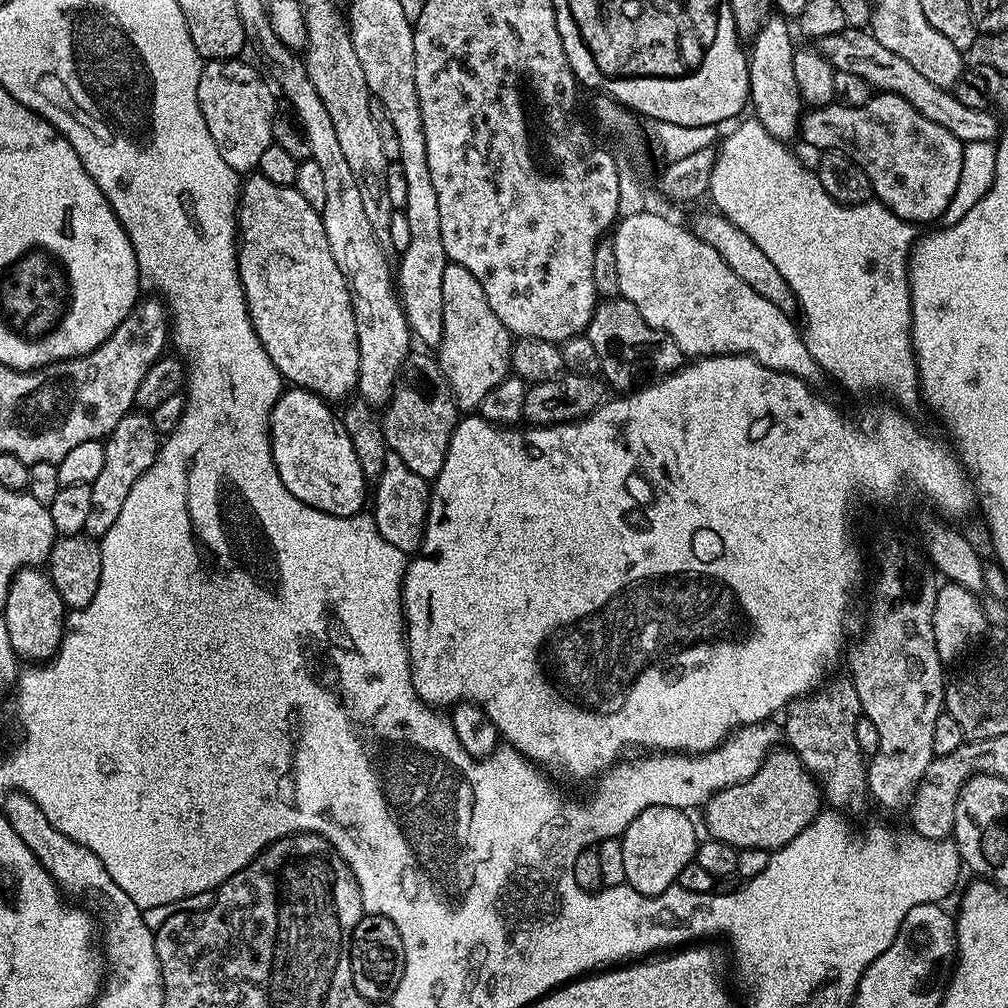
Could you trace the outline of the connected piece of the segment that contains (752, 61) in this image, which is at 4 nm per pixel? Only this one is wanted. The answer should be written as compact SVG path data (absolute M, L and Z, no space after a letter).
M769 15L750 40L752 44L748 58L750 108L756 111L753 112L755 119L763 124L766 131L773 134L795 133L802 119L802 101L798 81L794 78L794 54L797 45L792 44L792 32L788 29L787 23L789 21L783 15Z

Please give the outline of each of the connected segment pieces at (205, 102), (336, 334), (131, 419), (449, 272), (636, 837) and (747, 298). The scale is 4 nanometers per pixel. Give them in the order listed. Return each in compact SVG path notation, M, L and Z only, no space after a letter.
M212 58L205 63L198 82L198 106L218 154L237 174L248 174L259 165L262 150L273 144L272 118L278 111L272 88L244 58Z
M252 174L243 181L238 201L238 251L236 254L236 265L240 271L242 290L248 307L248 317L252 319L254 330L270 358L274 362L281 377L289 385L298 388L307 388L309 392L315 392L323 396L329 402L343 401L345 397L355 389L358 378L358 340L356 338L356 323L354 322L354 310L352 309L352 292L348 289L346 278L334 260L334 254L330 250L330 242L326 238L323 215L294 186L272 182L270 178L259 174Z
M133 410L124 415L114 426L114 430L107 433L104 440L106 450L106 462L94 478L92 483L92 507L88 509L86 518L87 535L93 538L103 537L106 530L114 524L114 518L118 518L118 510L122 508L122 502L126 500L126 494L130 492L130 486L134 484L144 469L151 466L156 459L158 451L158 429L152 422L151 415L144 416L139 410Z
M450 262L446 270L442 270L442 338L438 345L438 363L448 383L448 389L456 399L457 409L475 409L482 402L484 395L509 375L513 343L512 333L498 318L498 314L494 314L490 302L486 302L486 294L478 278L474 278L474 274L466 266Z
M662 804L650 805L639 812L619 837L622 846L624 878L633 893L644 898L655 898L673 887L680 871L693 863L696 852L696 828L689 813L683 808Z
M645 210L638 214L630 214L623 217L615 225L614 228L614 250L618 254L618 282L620 283L619 295L625 300L629 300L633 306L642 314L642 318L646 318L646 322L650 322L655 328L659 328L661 332L674 338L674 342L688 358L699 358L702 356L715 356L717 354L747 354L753 358L758 358L761 364L767 368L776 368L779 372L792 372L795 376L809 382L816 382L819 376L822 376L820 364L810 354L810 350L806 346L801 329L792 325L792 320L775 304L772 300L767 300L765 294L759 288L753 288L751 284L747 284L738 273L728 265L722 258L722 254L718 254L718 250L714 250L714 246L710 246L700 236L695 236L691 227L675 224L672 220L667 220L664 216L659 216L656 212Z

